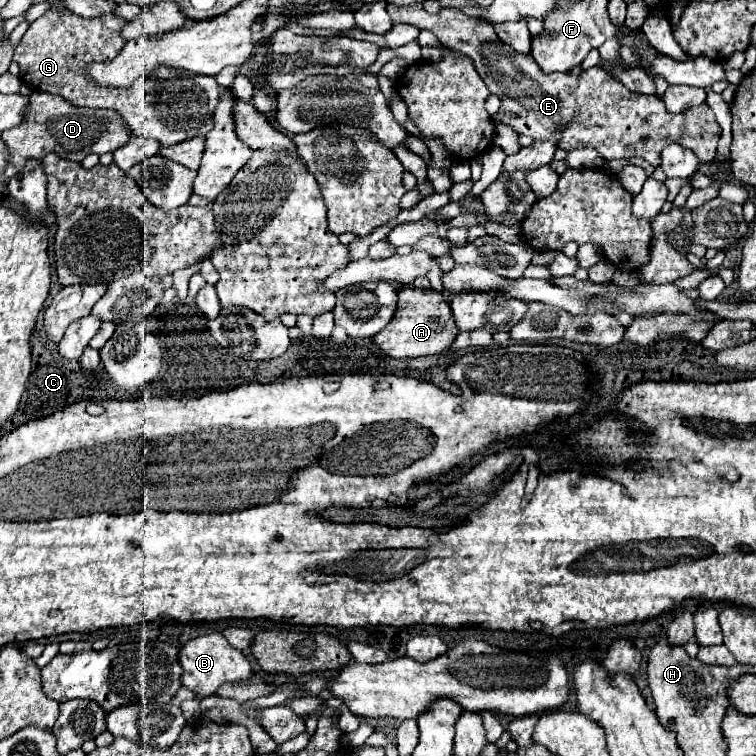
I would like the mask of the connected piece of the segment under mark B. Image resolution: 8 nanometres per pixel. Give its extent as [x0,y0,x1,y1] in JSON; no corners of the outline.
[179,633,251,699]

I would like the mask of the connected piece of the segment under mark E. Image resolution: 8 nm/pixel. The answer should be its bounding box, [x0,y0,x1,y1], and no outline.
[387,3,721,167]

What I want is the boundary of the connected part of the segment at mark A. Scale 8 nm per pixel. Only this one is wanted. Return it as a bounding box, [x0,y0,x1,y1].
[373,285,457,359]

